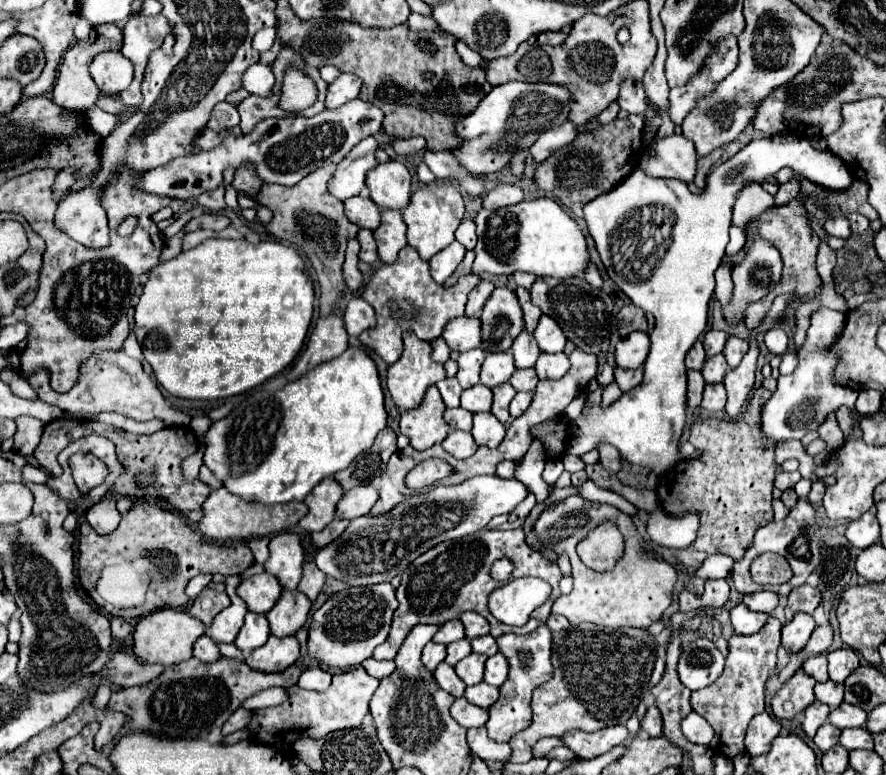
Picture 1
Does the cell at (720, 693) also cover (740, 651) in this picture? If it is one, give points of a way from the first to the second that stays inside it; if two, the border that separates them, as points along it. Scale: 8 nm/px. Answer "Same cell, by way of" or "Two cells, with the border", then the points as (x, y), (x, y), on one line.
Same cell, by way of (735, 675)

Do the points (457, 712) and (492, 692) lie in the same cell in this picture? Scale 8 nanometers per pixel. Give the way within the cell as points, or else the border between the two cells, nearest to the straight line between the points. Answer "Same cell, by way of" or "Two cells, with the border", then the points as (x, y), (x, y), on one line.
Two cells, with the border (464, 696), (470, 703), (473, 703), (474, 705), (481, 707), (482, 709), (488, 710)

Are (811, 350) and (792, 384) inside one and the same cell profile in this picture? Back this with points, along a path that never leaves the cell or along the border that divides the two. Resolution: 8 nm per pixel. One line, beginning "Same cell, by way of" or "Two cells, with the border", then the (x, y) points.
Same cell, by way of (808, 369)

